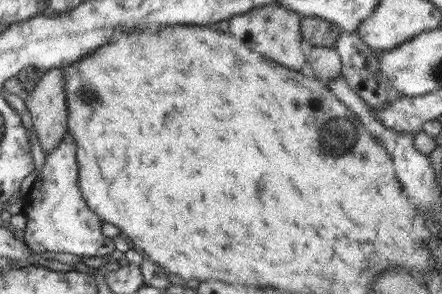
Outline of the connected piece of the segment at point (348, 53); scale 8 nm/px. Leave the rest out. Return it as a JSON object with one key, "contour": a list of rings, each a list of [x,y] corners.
{"contour":[[[339,32],[339,36],[334,44],[334,49],[338,52],[342,60],[342,77],[347,84],[360,96],[367,106],[370,108],[385,108],[388,104],[399,100],[402,94],[389,84],[389,81],[381,74],[380,71],[380,54],[382,51],[375,50],[373,47],[367,46],[357,34]]]}

